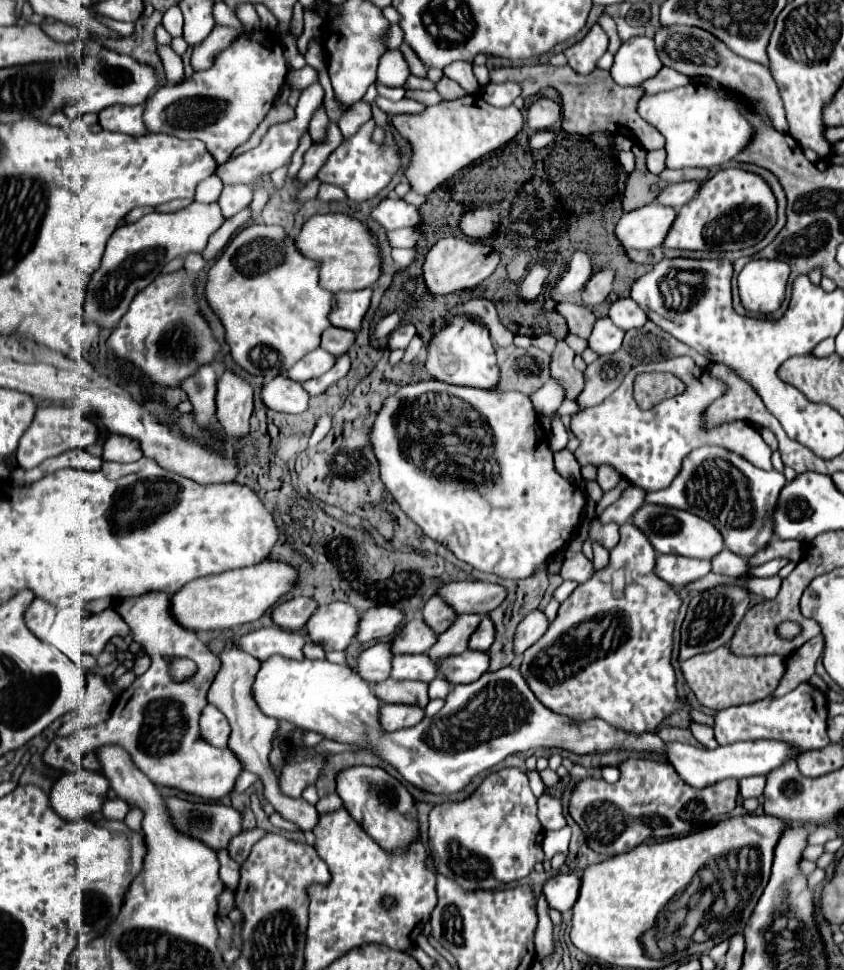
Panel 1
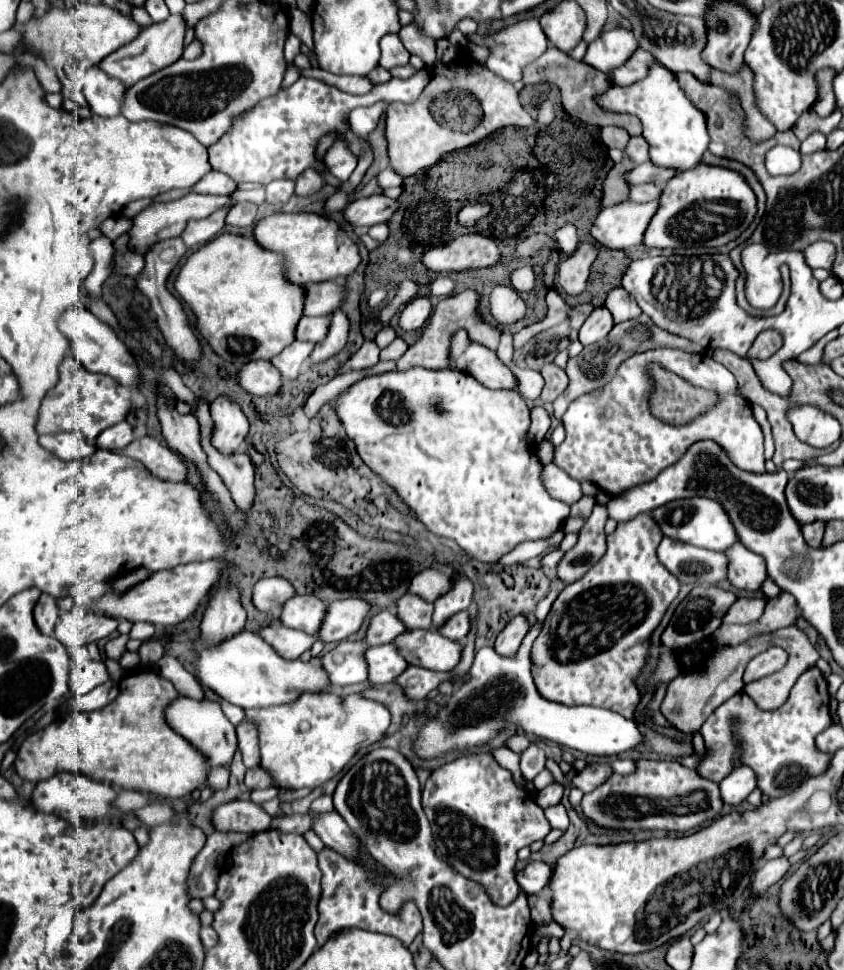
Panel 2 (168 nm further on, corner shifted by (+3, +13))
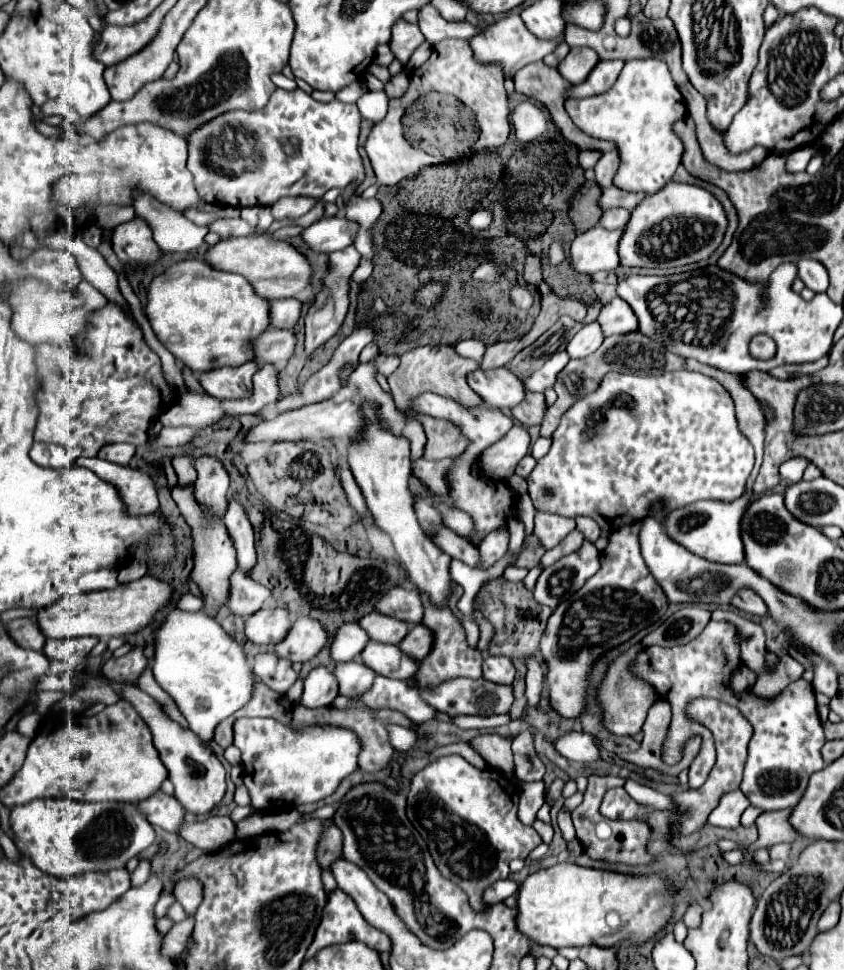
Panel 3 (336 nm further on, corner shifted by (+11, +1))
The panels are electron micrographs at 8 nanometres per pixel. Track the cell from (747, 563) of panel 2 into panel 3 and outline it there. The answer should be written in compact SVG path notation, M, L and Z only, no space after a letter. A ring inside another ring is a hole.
M743 588L735 594L735 598L731 600L731 604L747 614L753 614L753 616L765 616L767 614L767 606L765 602L761 600L761 596L757 596L753 590L749 588Z

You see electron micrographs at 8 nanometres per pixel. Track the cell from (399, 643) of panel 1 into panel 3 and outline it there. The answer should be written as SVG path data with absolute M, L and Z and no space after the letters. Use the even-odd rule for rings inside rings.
M343 624L331 638L329 652L335 662L349 662L361 654L369 636L359 628L359 624Z

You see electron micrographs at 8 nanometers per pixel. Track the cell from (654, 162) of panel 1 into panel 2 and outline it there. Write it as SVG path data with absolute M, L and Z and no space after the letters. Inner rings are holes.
M633 136L625 148L625 154L635 162L635 164L643 164L649 160L649 144L645 144L643 136Z

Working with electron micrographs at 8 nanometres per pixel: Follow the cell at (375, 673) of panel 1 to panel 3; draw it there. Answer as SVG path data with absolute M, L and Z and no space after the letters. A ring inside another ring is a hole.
M325 666L311 670L311 674L303 680L303 684L305 684L305 688L303 688L303 696L299 702L305 708L329 706L337 696L337 682L335 682L331 670L327 670Z

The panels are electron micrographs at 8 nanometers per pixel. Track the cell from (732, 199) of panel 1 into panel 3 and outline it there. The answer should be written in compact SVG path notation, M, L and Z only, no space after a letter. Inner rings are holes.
M669 182L657 194L645 196L631 212L617 248L621 266L639 268L673 268L707 260L721 244L727 218L721 204L703 188Z

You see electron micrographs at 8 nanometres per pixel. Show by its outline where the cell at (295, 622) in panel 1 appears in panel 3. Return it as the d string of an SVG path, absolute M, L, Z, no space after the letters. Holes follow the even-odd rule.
M241 570L233 572L229 588L231 588L231 592L229 592L227 608L231 614L241 616L241 618L257 612L263 606L263 602L271 596L271 592L265 586L257 584L255 580L251 580Z

